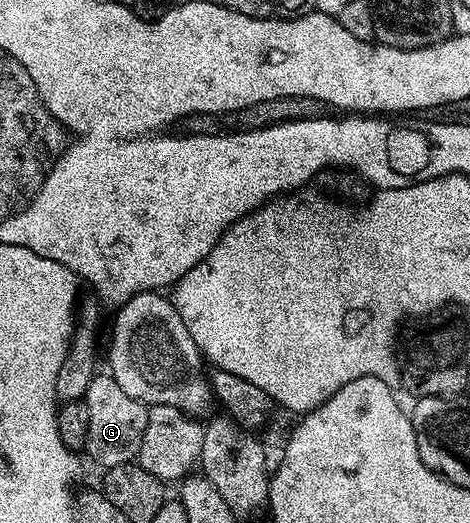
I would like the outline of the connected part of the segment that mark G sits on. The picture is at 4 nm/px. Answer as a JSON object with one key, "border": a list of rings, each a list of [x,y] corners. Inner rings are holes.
{"border":[[[99,372],[92,379],[92,387],[88,387],[84,398],[88,403],[88,439],[84,450],[103,470],[117,465],[131,464],[140,451],[140,443],[144,435],[144,427],[148,423],[147,406],[141,401],[132,399],[120,388],[120,383],[111,377],[109,372]]]}

